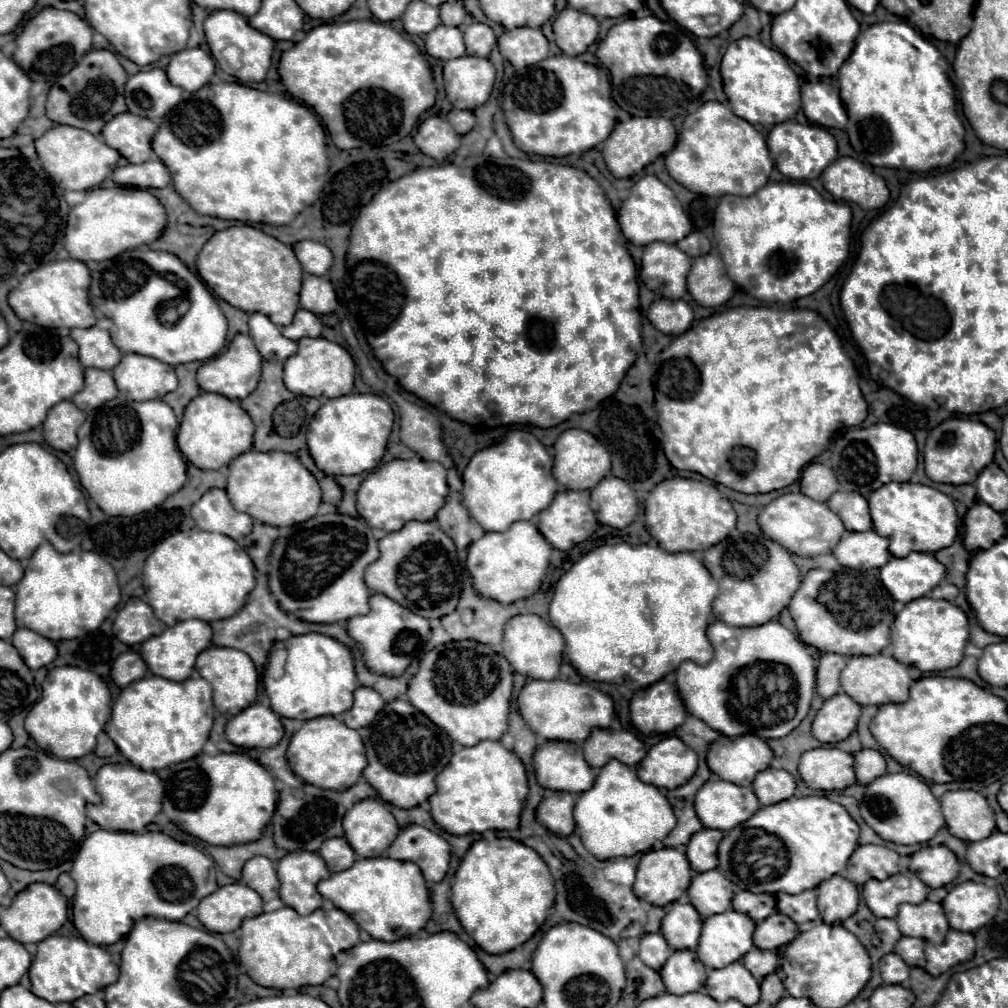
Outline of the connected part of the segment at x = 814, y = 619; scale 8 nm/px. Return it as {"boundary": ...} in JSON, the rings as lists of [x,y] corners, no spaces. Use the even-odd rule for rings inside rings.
{"boundary":[[[809,570],[801,582],[801,588],[795,592],[791,600],[791,618],[797,624],[797,632],[801,640],[809,646],[815,646],[821,652],[835,654],[851,654],[851,656],[875,656],[889,644],[889,626],[895,620],[895,612],[891,612],[891,602],[887,590],[873,574],[857,572],[857,570]]]}

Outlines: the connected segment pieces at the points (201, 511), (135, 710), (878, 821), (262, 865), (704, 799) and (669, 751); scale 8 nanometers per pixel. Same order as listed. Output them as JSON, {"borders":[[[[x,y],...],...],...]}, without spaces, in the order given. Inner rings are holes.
{"borders":[[[[219,488],[207,490],[201,500],[193,504],[191,516],[201,530],[219,532],[231,536],[233,540],[247,536],[253,524],[253,518],[243,512],[237,512],[229,502],[227,492]]],[[[147,676],[121,690],[113,701],[105,732],[120,752],[143,770],[161,770],[179,764],[179,760],[191,760],[191,756],[203,750],[213,726],[215,706],[211,696],[213,688],[203,678],[171,682],[159,676]]],[[[883,774],[871,782],[861,802],[863,820],[885,840],[893,844],[923,844],[929,842],[943,826],[939,800],[931,794],[927,782],[915,774]]],[[[253,856],[243,866],[243,884],[259,892],[259,896],[269,902],[279,896],[279,880],[275,872],[275,864],[265,856]]],[[[709,780],[695,794],[695,812],[705,828],[731,830],[759,810],[759,800],[749,786]]],[[[677,736],[657,742],[637,766],[637,776],[657,788],[675,790],[697,770],[697,754]]]]}

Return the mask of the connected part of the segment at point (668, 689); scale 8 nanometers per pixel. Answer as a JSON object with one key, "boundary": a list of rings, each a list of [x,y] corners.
{"boundary":[[[659,680],[657,684],[639,690],[629,708],[631,722],[643,734],[669,734],[687,718],[687,708],[683,708],[679,690],[667,680]]]}

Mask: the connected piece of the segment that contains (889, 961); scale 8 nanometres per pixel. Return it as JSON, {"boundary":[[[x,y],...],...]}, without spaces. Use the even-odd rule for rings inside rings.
{"boundary":[[[895,952],[883,956],[879,966],[881,966],[881,976],[885,984],[903,984],[909,978],[909,966]]]}

